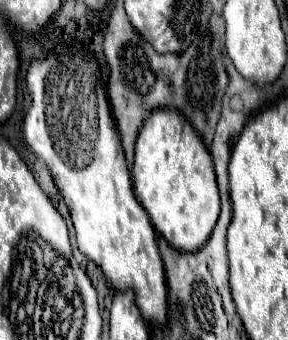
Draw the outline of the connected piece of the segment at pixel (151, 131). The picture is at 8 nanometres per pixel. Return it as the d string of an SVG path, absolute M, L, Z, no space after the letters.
M157 108L149 114L149 118L145 120L137 136L135 164L133 164L131 176L133 176L135 196L147 210L151 224L173 248L179 248L183 252L195 252L207 242L207 238L211 236L217 224L217 218L221 212L221 200L219 200L211 154L203 144L201 136L197 134L197 130L187 122L185 116L181 116L173 108Z

